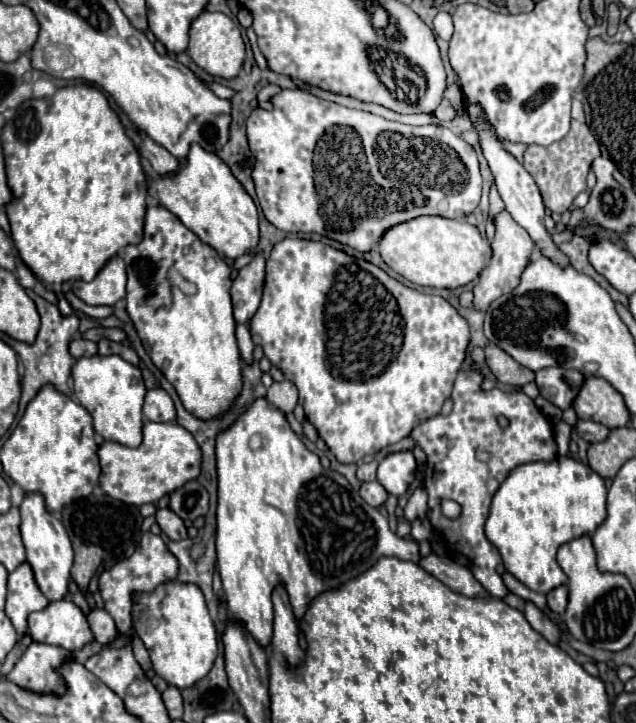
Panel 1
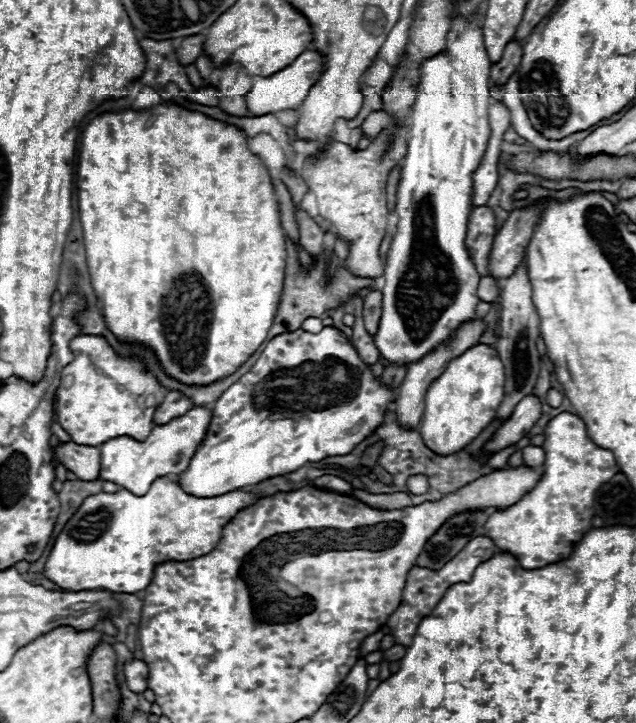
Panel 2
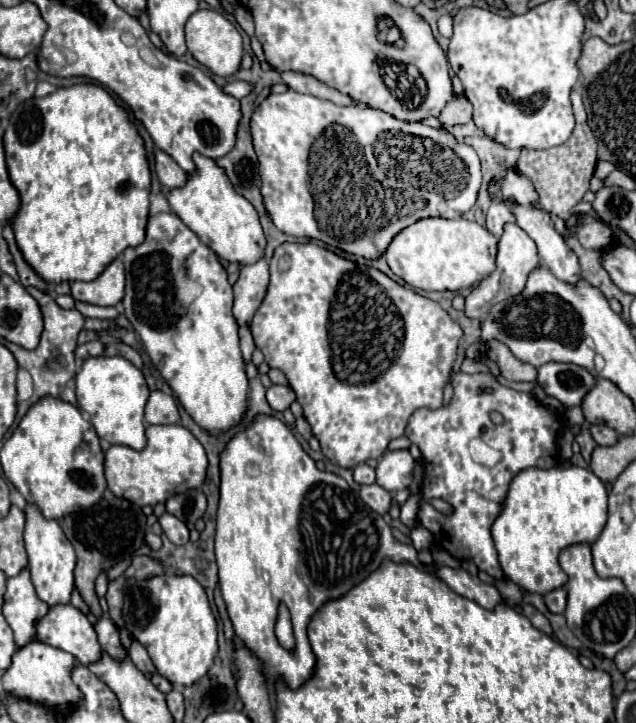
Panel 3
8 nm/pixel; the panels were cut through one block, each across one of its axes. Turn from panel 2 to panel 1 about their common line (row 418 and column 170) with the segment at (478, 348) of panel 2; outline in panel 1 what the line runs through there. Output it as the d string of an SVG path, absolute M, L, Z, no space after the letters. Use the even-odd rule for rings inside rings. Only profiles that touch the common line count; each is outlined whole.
M144 422L142 426L142 444L138 448L128 448L116 442L104 442L98 446L100 458L100 488L124 504L146 504L158 502L164 494L184 486L200 472L200 448L192 442L192 434L180 424L172 422Z

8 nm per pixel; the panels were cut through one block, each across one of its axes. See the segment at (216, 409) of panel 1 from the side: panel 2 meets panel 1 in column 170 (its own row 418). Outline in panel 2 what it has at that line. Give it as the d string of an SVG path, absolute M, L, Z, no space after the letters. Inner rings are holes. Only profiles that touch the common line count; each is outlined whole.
M326 326L318 334L304 330L280 334L266 344L250 372L216 400L206 438L190 460L188 470L182 472L178 480L188 494L210 498L288 474L306 462L320 462L328 456L346 456L382 424L388 404L394 402L394 398L396 392L382 384L380 378L374 378L372 368L362 362L350 338L338 328ZM274 414L280 414L282 418L268 418Z

